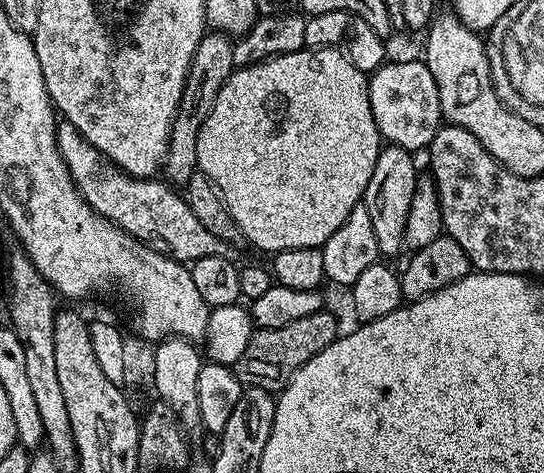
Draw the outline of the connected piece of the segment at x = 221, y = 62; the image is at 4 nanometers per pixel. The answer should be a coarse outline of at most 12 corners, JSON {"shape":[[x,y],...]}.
{"shape":[[207,32],[192,56],[165,173],[198,170],[196,136],[236,69],[234,43]]}

